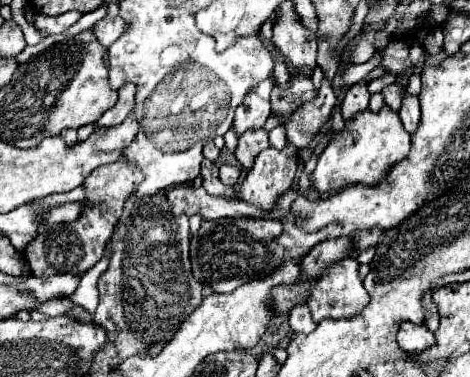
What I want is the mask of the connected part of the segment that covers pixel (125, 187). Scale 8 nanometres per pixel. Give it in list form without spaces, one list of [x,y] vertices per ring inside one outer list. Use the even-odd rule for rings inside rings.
[[[117,161],[105,167],[97,167],[83,183],[85,189],[85,207],[81,217],[75,223],[61,223],[55,227],[47,227],[39,221],[37,237],[25,247],[25,257],[31,267],[31,273],[37,277],[53,277],[61,273],[87,273],[97,261],[101,261],[107,241],[111,239],[115,225],[123,213],[123,203],[127,201],[129,193],[141,181],[141,171],[129,165],[127,161]]]

